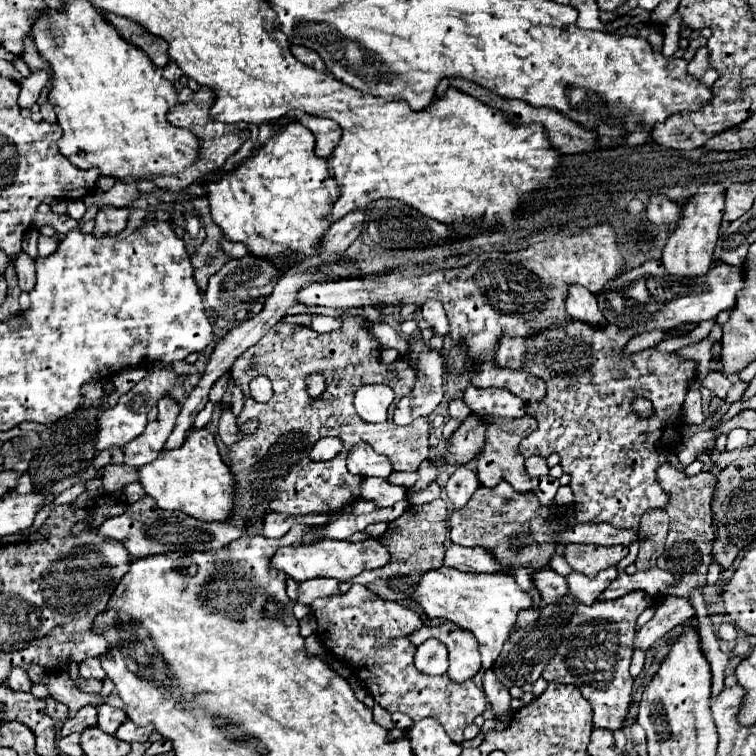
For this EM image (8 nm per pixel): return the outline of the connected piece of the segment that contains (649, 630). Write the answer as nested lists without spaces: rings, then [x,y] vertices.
[[[665,596],[661,604],[657,606],[655,616],[637,632],[635,636],[635,648],[647,650],[657,638],[663,638],[669,630],[673,630],[677,624],[683,624],[685,620],[695,616],[695,608],[687,598],[679,596]]]

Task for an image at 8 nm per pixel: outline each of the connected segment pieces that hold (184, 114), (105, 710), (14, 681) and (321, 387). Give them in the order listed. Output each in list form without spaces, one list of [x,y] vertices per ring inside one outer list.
[[[207,86],[199,88],[195,92],[195,98],[187,104],[177,104],[167,112],[167,120],[173,126],[181,126],[193,132],[199,132],[207,122],[211,122],[211,110],[213,106],[213,90]]]
[[[103,704],[103,706],[99,706],[97,710],[99,710],[99,722],[97,722],[97,726],[99,726],[103,732],[107,732],[107,734],[115,734],[117,728],[127,720],[127,714],[125,714],[123,710],[113,708],[113,706],[109,706],[109,704]]]
[[[13,668],[13,670],[11,670],[11,674],[9,674],[9,678],[7,678],[7,684],[9,684],[13,690],[29,692],[33,682],[29,680],[29,676],[27,676],[27,672],[25,672],[25,670],[21,670],[21,668]]]
[[[311,374],[311,378],[307,380],[307,392],[311,398],[319,398],[327,388],[327,382],[321,374]]]

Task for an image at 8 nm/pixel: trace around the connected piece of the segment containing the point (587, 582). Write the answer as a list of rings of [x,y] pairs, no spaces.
[[[607,568],[601,570],[595,578],[587,578],[585,574],[579,572],[571,572],[567,574],[567,586],[569,586],[569,596],[573,602],[581,602],[591,606],[599,594],[617,578],[617,570],[615,568]]]

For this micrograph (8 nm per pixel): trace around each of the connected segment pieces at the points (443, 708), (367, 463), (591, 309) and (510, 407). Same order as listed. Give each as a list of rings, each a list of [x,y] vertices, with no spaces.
[[[353,584],[347,594],[335,594],[331,598],[319,598],[310,607],[313,610],[315,620],[317,620],[317,636],[319,636],[319,640],[339,660],[347,660],[347,664],[353,668],[355,676],[367,686],[369,694],[373,696],[373,700],[377,704],[381,704],[387,712],[409,714],[413,718],[413,722],[431,716],[431,718],[441,722],[441,726],[445,728],[445,732],[449,734],[449,738],[455,744],[461,744],[465,740],[463,730],[479,714],[483,714],[483,710],[487,706],[487,698],[485,698],[483,690],[479,690],[475,686],[473,680],[465,680],[465,682],[459,684],[459,682],[453,682],[447,674],[443,674],[443,676],[425,676],[415,668],[413,658],[411,658],[411,650],[415,650],[415,646],[409,642],[409,636],[423,626],[423,620],[415,610],[409,610],[409,608],[397,604],[397,602],[381,600],[361,584]]]
[[[357,444],[347,456],[347,468],[351,474],[357,476],[379,476],[379,478],[389,478],[393,472],[389,460],[381,454],[375,454],[369,444]]]
[[[579,284],[569,286],[565,306],[567,306],[567,314],[569,314],[573,320],[583,320],[583,322],[593,324],[593,326],[603,326],[603,324],[607,322],[607,320],[603,318],[603,312],[601,312],[599,306],[597,306],[595,294],[589,292],[587,288],[579,286]]]
[[[469,386],[463,398],[465,398],[465,404],[471,408],[471,412],[481,416],[483,414],[509,416],[509,418],[525,416],[525,402],[505,388]]]

